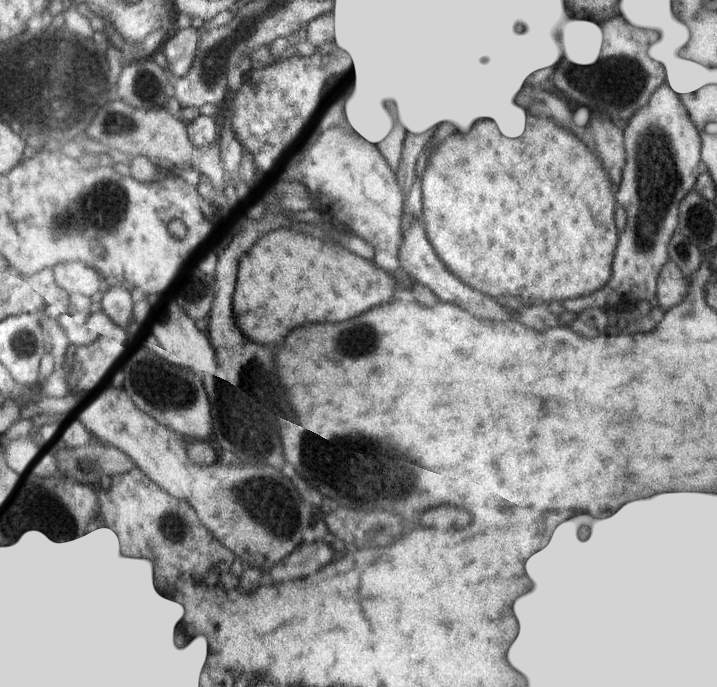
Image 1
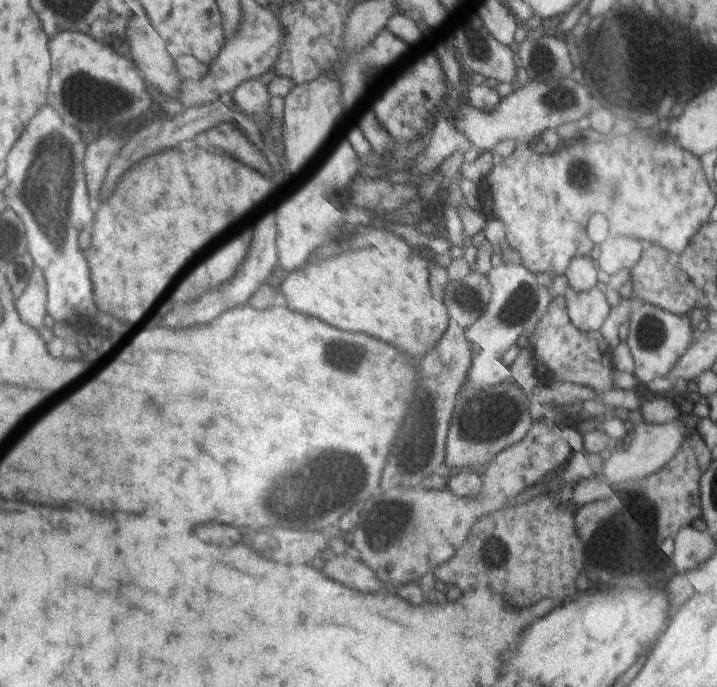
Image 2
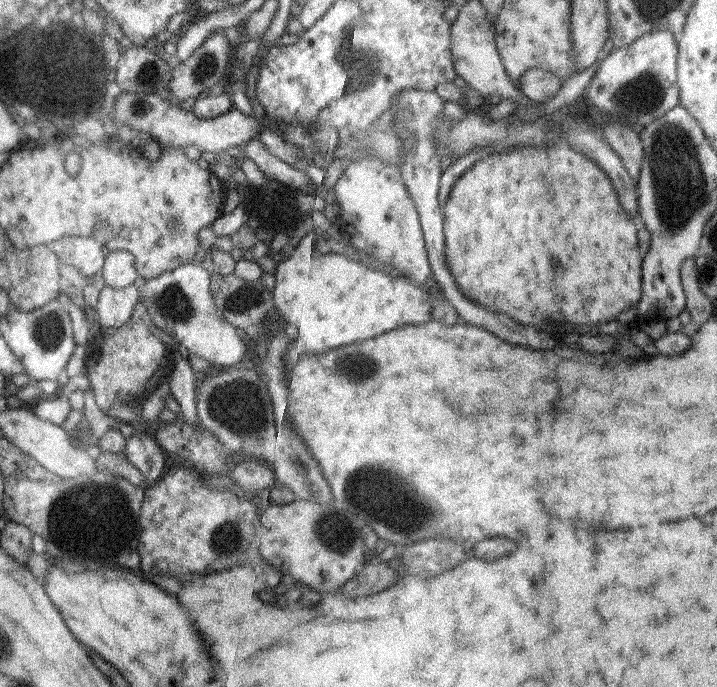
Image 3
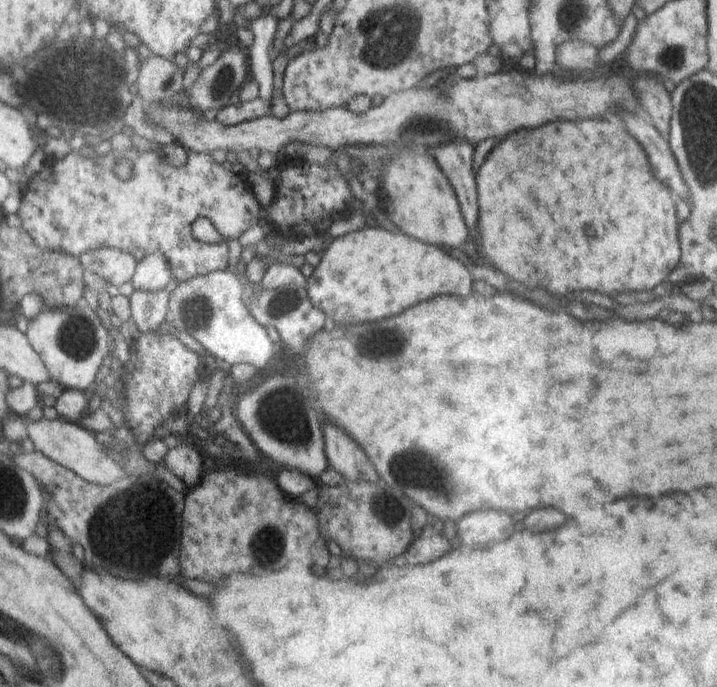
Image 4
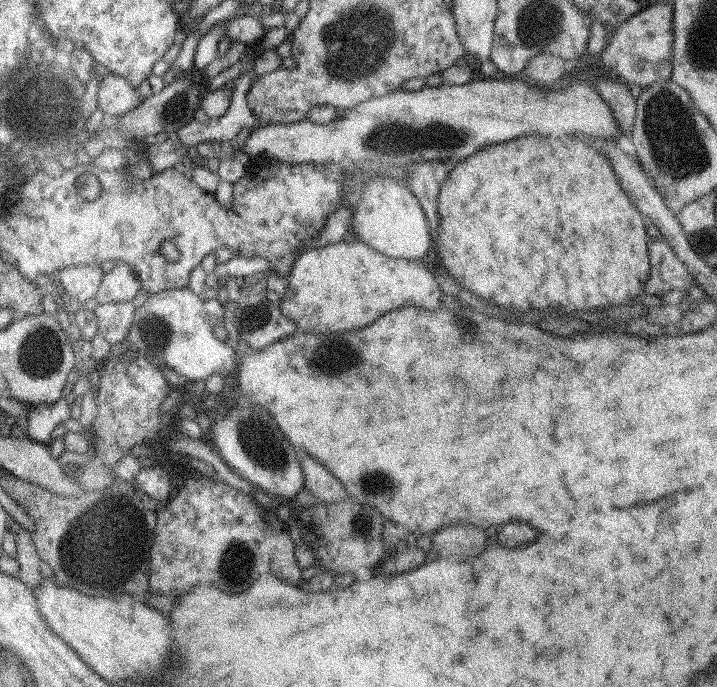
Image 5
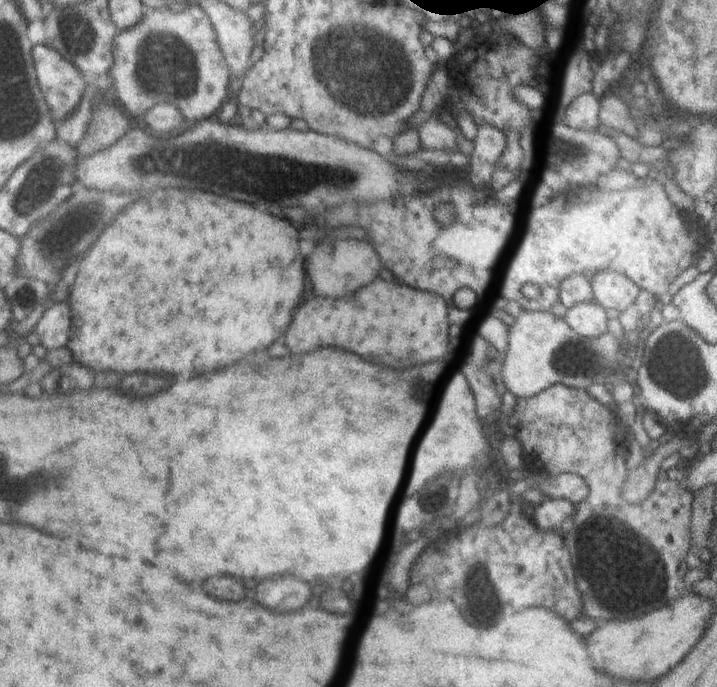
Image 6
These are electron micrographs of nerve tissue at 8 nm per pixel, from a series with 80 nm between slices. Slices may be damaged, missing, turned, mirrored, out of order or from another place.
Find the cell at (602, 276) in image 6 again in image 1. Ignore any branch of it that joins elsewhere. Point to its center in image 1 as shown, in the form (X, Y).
(76, 277)

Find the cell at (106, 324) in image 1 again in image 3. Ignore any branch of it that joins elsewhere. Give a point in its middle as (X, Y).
(114, 307)

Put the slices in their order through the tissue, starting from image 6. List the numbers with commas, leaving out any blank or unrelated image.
6, 5, 4, 3, 2, 1

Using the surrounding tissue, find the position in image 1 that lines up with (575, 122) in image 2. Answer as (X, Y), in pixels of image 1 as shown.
(111, 147)

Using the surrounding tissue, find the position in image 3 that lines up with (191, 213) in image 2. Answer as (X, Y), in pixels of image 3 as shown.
(546, 203)

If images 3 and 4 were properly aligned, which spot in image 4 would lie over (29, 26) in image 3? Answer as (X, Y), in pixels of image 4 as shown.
(53, 39)

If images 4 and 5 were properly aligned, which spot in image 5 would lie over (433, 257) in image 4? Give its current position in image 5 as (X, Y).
(401, 271)

